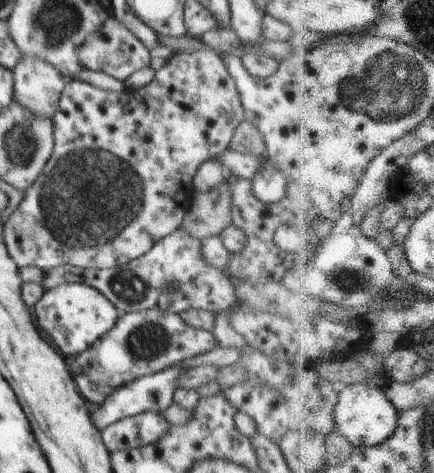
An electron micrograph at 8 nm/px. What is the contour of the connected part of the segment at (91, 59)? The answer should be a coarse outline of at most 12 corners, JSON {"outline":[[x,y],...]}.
{"outline":[[114,16],[78,46],[83,67],[122,81],[148,47]]}

